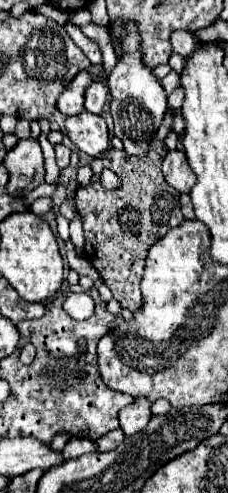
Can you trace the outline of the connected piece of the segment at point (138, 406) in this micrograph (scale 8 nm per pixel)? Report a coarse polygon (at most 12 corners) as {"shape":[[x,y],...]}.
{"shape":[[135,399],[119,411],[127,437],[151,419],[151,401]]}

